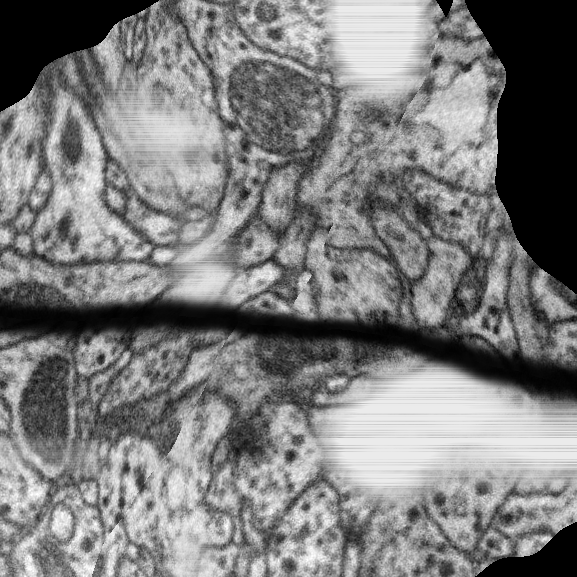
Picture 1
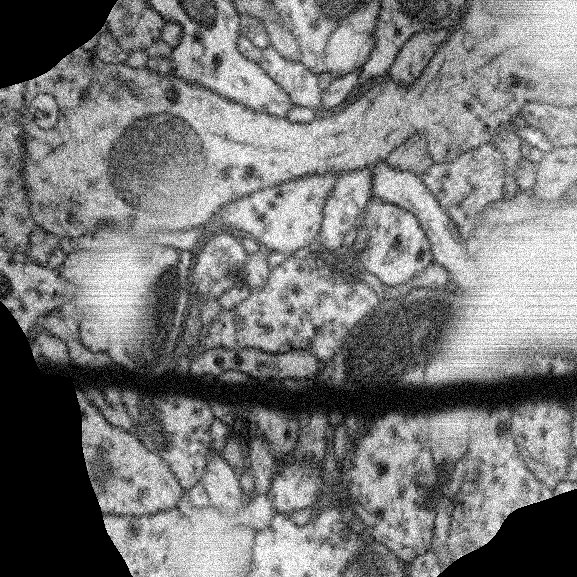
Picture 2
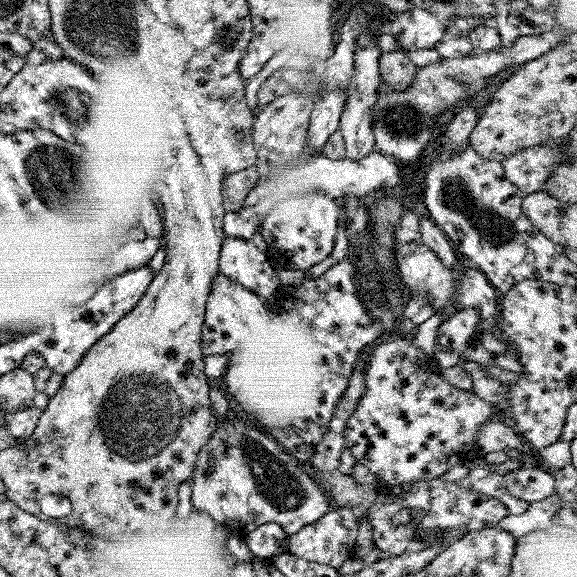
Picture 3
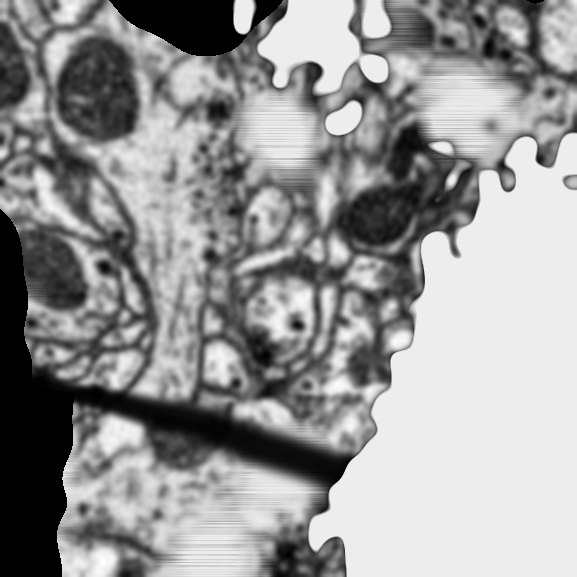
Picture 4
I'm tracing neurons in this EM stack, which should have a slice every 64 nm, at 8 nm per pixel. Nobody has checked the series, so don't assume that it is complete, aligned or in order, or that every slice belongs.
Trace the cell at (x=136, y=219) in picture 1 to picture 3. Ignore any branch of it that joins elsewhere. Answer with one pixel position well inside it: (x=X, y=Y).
(x=134, y=255)

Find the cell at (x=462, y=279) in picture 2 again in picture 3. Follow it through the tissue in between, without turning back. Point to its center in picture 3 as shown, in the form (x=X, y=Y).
(x=376, y=171)

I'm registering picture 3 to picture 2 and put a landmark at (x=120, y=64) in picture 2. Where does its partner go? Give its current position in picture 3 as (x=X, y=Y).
(x=41, y=421)

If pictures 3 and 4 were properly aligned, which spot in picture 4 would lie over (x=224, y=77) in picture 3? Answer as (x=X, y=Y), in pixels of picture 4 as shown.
(x=215, y=152)

